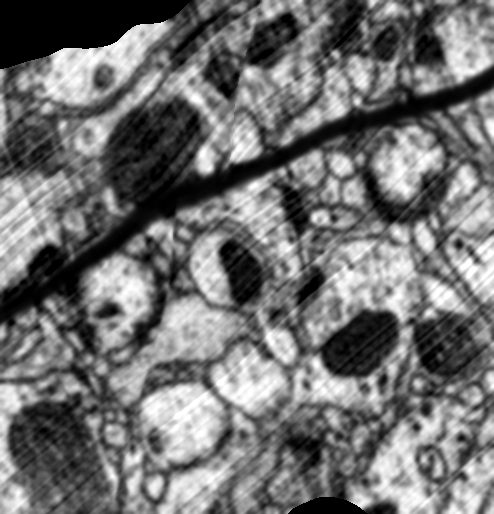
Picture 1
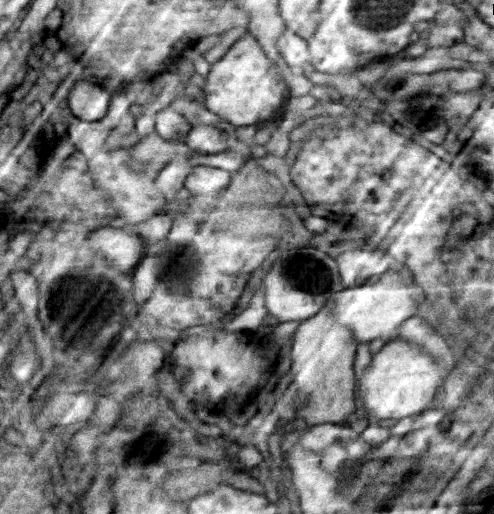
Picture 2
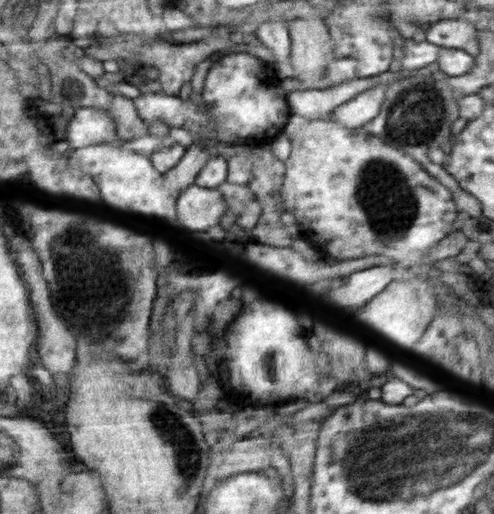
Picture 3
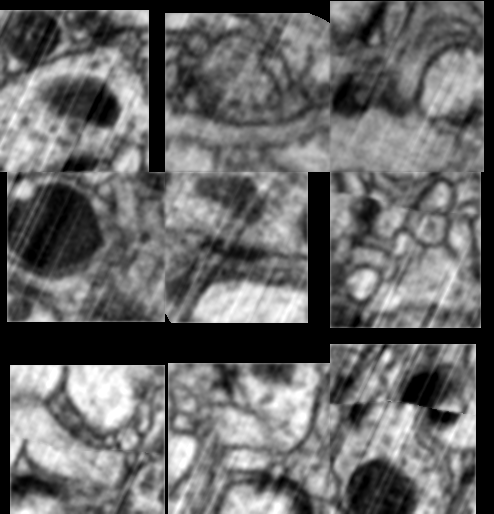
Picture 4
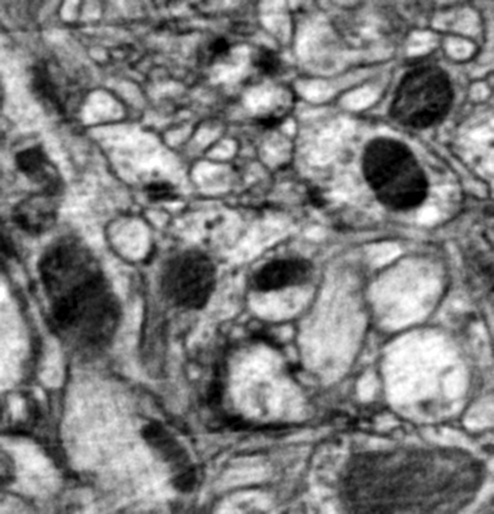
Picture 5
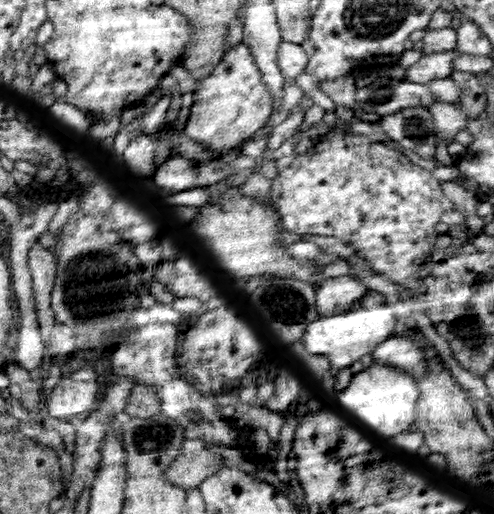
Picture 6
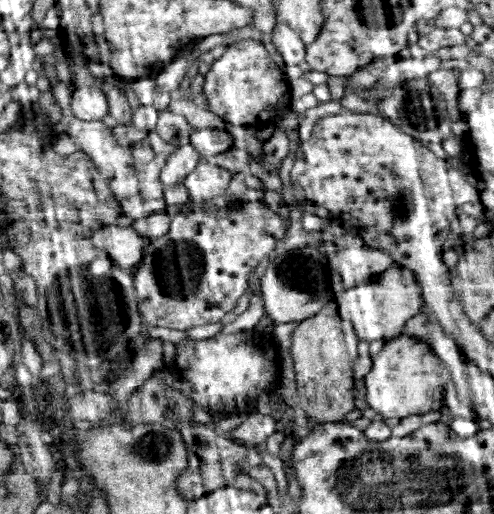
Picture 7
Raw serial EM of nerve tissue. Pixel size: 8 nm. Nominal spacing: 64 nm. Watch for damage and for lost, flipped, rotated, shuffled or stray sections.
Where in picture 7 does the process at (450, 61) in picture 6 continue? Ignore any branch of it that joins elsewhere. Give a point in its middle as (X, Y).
(402, 70)

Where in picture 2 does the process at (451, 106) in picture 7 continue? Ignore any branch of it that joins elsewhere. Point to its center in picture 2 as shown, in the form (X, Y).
(391, 86)

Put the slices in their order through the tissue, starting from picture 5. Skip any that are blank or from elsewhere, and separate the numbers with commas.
5, 3, 1, 4, 7, 2, 6

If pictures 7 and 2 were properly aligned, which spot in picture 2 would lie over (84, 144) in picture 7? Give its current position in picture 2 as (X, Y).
(84, 144)

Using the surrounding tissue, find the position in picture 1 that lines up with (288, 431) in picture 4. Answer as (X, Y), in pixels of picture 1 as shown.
(460, 243)

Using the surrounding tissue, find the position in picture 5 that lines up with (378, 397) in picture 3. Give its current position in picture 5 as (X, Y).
(366, 427)

